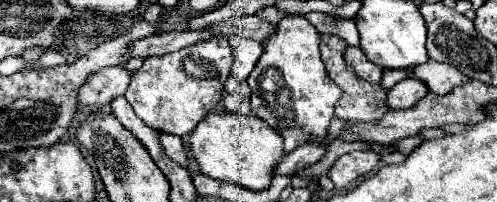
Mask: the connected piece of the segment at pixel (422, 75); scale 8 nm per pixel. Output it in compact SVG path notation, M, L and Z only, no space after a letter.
M428 60L426 64L414 66L412 68L412 78L424 82L428 92L438 94L438 96L444 96L452 88L468 82L468 76L462 76L462 72L458 72L458 68L454 68L452 64L434 62L434 60Z

